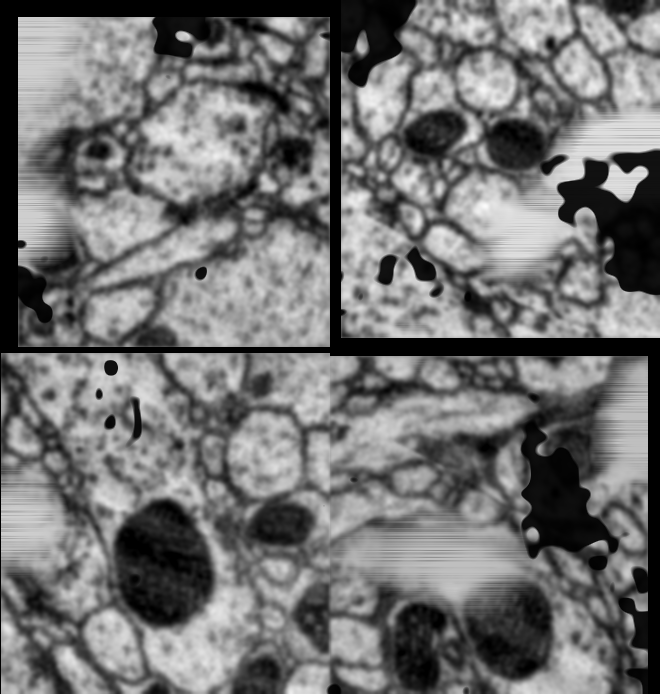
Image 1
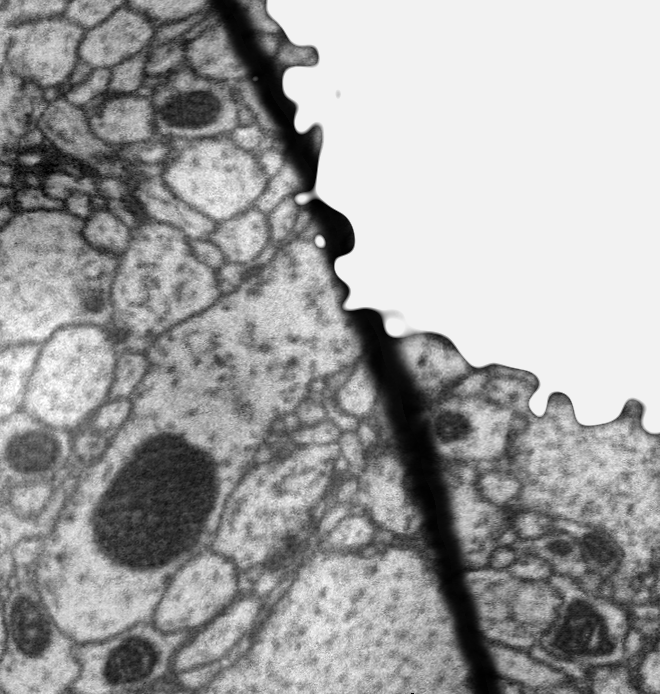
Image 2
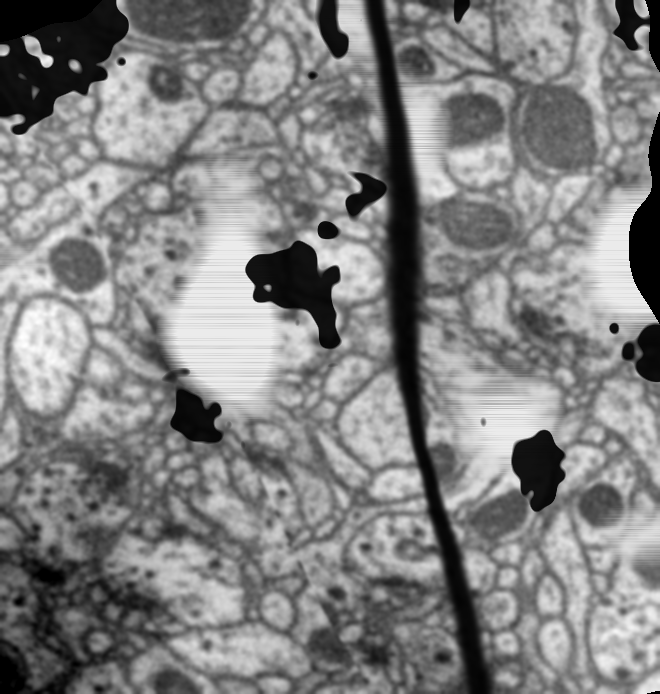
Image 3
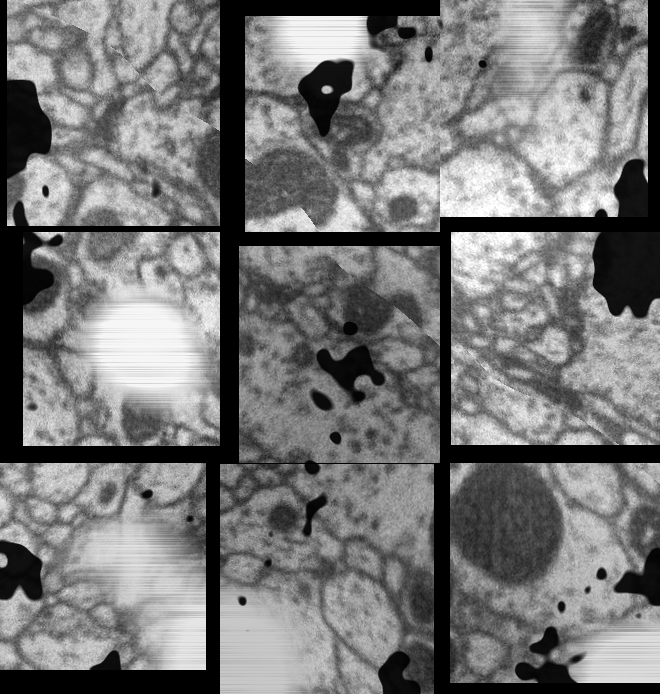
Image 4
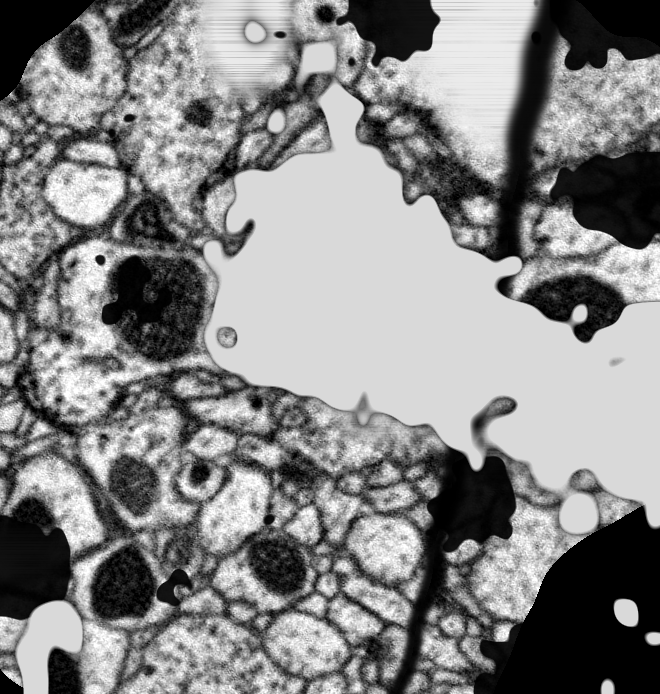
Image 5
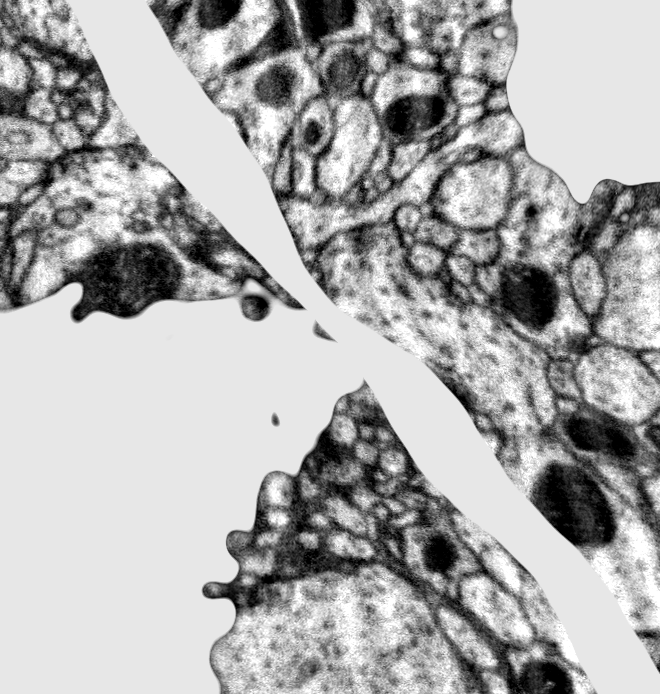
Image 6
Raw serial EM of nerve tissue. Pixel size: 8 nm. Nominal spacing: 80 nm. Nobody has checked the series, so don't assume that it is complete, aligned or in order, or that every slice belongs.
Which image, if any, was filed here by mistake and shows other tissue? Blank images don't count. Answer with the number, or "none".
3

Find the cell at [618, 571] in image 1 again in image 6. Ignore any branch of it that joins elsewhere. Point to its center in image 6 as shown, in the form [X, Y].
[303, 172]

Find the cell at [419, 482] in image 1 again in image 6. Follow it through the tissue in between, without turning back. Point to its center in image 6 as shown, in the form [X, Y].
[2, 189]

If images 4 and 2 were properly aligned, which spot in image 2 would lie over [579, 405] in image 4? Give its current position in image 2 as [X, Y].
[282, 550]

